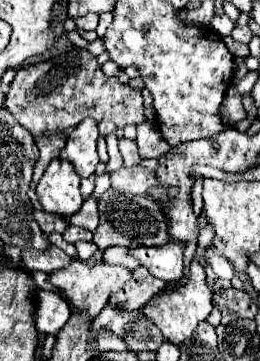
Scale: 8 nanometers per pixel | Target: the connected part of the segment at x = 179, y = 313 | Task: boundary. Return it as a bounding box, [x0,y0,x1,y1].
[146,260,212,344]

